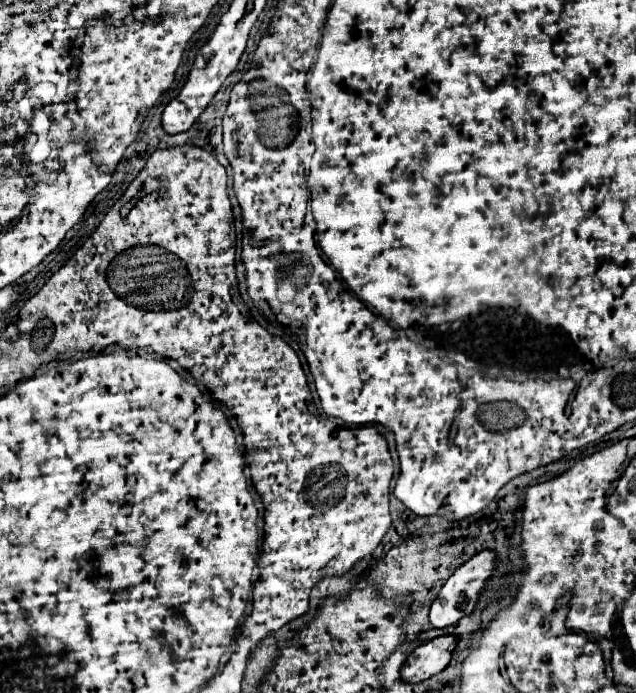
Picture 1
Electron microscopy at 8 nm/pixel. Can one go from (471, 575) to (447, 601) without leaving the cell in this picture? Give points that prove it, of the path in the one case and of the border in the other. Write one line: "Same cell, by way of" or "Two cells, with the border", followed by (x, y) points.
Same cell, by way of (459, 583)

